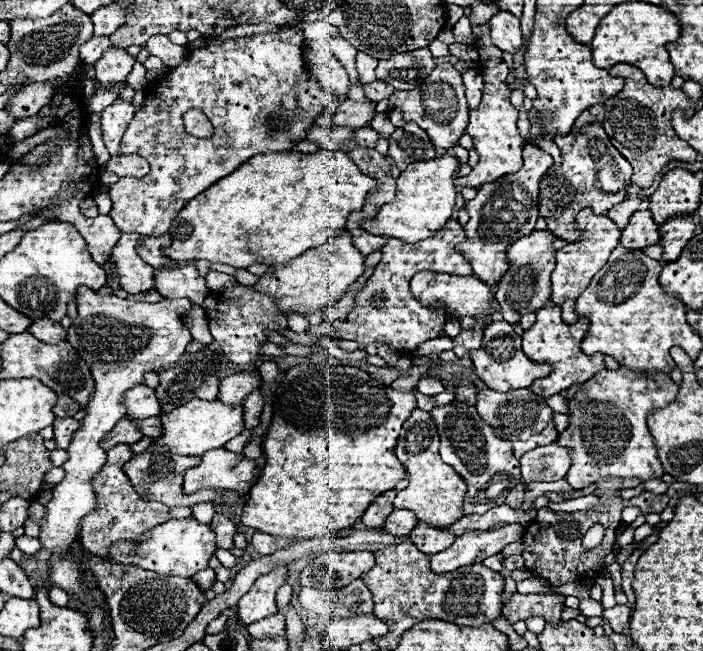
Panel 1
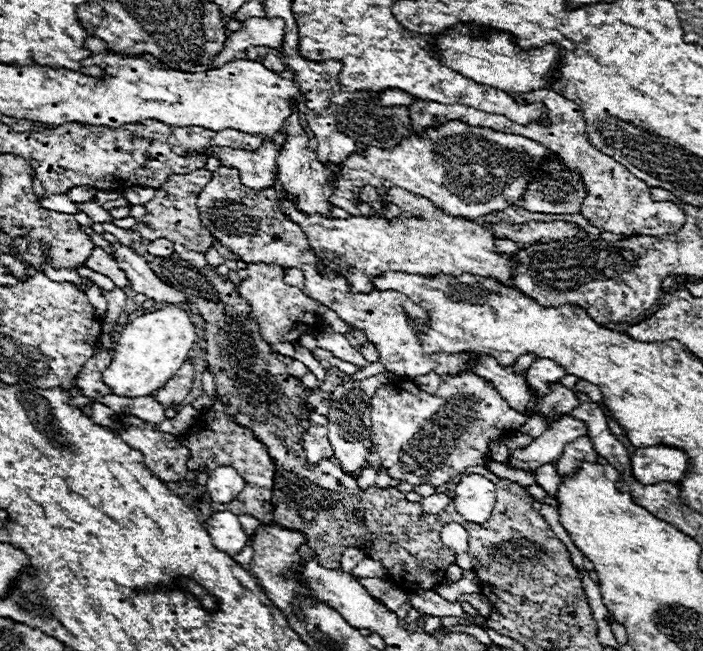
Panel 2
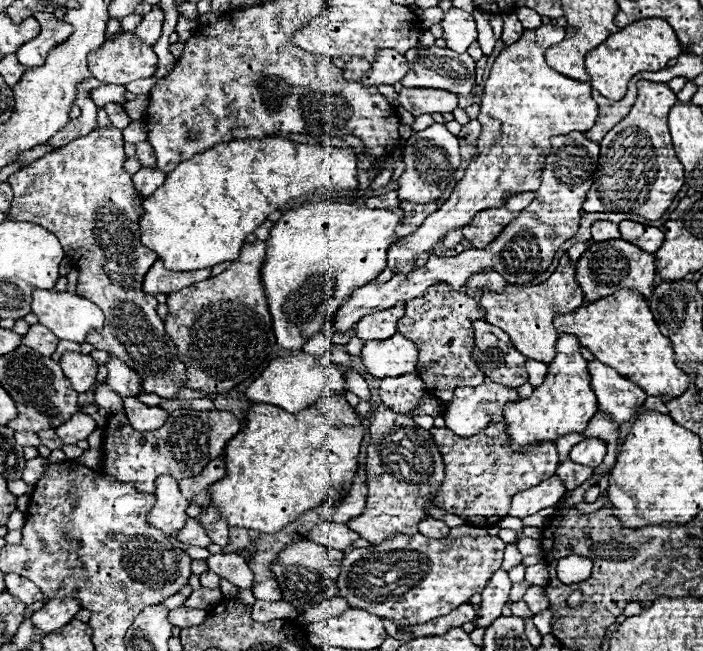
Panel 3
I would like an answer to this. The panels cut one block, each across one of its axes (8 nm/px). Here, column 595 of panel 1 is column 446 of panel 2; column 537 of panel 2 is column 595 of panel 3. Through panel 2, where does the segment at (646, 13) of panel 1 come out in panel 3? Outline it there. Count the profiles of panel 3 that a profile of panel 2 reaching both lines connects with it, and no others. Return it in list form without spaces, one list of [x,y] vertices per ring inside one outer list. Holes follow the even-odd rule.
[[[644,18],[620,32],[606,38],[598,48],[586,54],[586,72],[590,76],[590,84],[594,90],[598,90],[602,96],[610,100],[622,100],[626,94],[628,80],[638,72],[658,72],[664,70],[666,64],[672,58],[678,58],[682,54],[678,46],[678,38],[672,30],[672,26],[662,18]]]

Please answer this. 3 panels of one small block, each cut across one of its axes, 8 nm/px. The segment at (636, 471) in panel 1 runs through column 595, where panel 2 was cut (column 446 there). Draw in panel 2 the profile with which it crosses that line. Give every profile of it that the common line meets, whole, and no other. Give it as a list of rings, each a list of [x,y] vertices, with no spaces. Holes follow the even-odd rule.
[[[462,372],[458,376],[442,376],[440,390],[434,396],[410,380],[382,384],[370,400],[370,418],[374,448],[366,464],[384,466],[392,478],[410,484],[444,486],[466,468],[484,466],[488,444],[520,428],[530,416],[510,408],[480,376]]]

